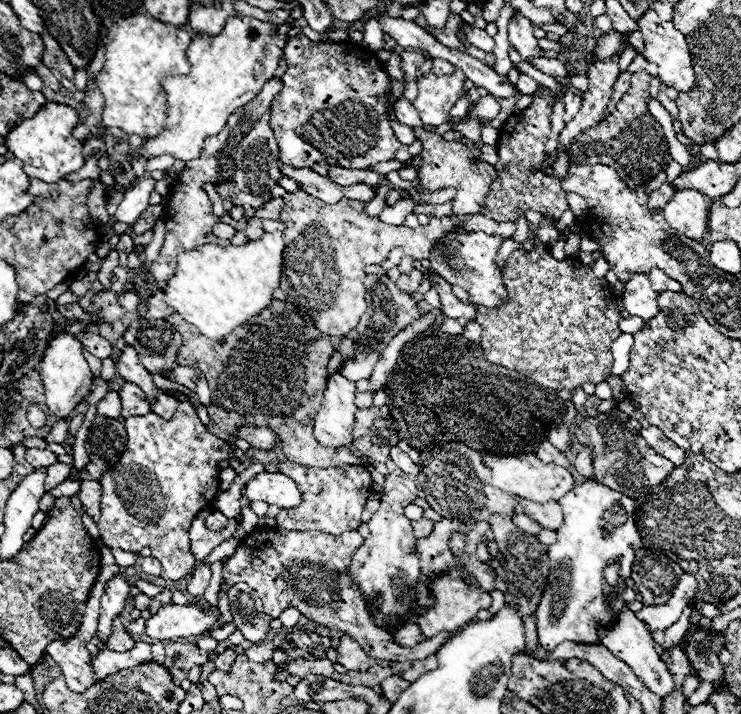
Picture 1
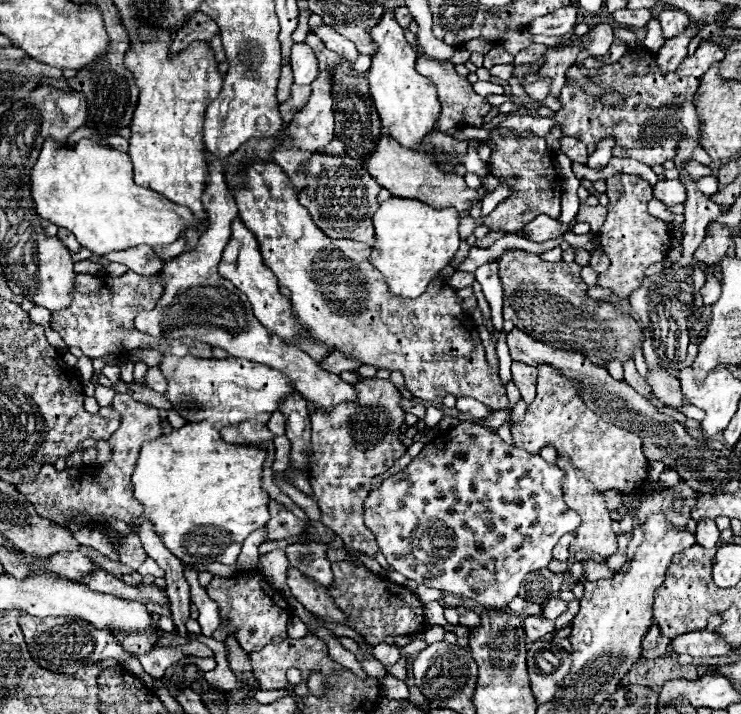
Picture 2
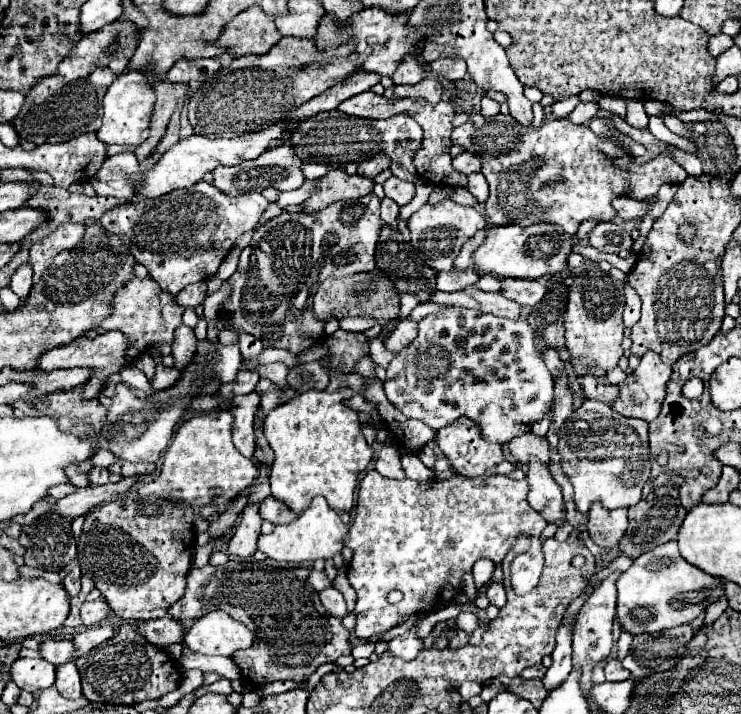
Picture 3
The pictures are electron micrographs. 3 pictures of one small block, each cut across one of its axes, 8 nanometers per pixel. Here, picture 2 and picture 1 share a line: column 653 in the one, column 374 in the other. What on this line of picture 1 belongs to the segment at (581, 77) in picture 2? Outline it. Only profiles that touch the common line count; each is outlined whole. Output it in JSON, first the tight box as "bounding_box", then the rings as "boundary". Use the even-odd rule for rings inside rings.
{"bounding_box":[272,34,402,170],"boundary":[[[298,34],[294,38],[288,38],[288,46],[284,46],[284,62],[288,64],[286,68],[286,74],[282,76],[282,90],[280,94],[274,98],[272,102],[272,130],[276,134],[276,142],[278,142],[278,148],[280,148],[280,160],[288,166],[294,166],[294,168],[310,168],[314,164],[310,164],[310,148],[316,148],[320,154],[322,154],[322,160],[320,162],[326,162],[330,166],[348,166],[352,170],[358,170],[358,168],[364,168],[364,166],[374,166],[378,162],[384,162],[384,160],[392,160],[396,156],[396,150],[402,146],[398,142],[398,138],[394,136],[394,130],[390,126],[390,116],[388,116],[388,96],[390,92],[390,86],[392,86],[392,80],[390,76],[382,70],[382,66],[374,60],[372,54],[368,52],[350,52],[350,44],[336,44],[336,42],[312,42],[308,40],[304,34]],[[306,122],[314,124],[318,128],[318,132],[306,132]]]}

